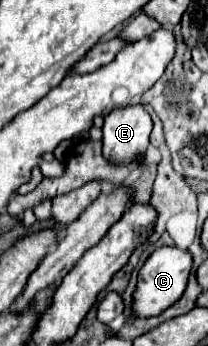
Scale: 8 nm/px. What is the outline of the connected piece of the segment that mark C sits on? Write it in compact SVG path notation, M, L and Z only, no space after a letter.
M158 247L144 263L144 267L138 273L138 289L134 293L134 303L132 309L138 317L152 317L152 315L160 315L166 307L170 307L172 303L176 303L188 283L190 277L190 269L192 269L192 255L190 251L178 249L178 247Z

